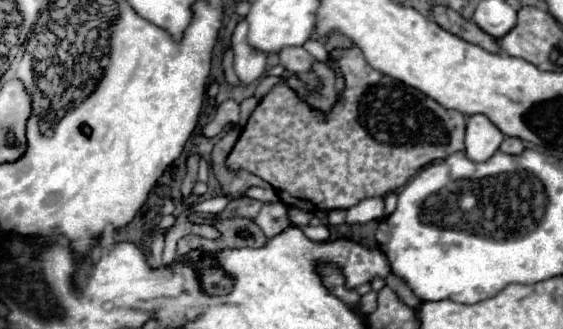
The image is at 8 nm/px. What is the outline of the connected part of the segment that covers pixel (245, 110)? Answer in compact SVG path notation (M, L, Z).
M252 96L252 98L246 98L246 100L240 104L240 120L238 120L238 128L240 128L240 130L242 130L244 124L248 122L252 110L256 108L256 104L258 104L258 100L256 100L254 96Z

